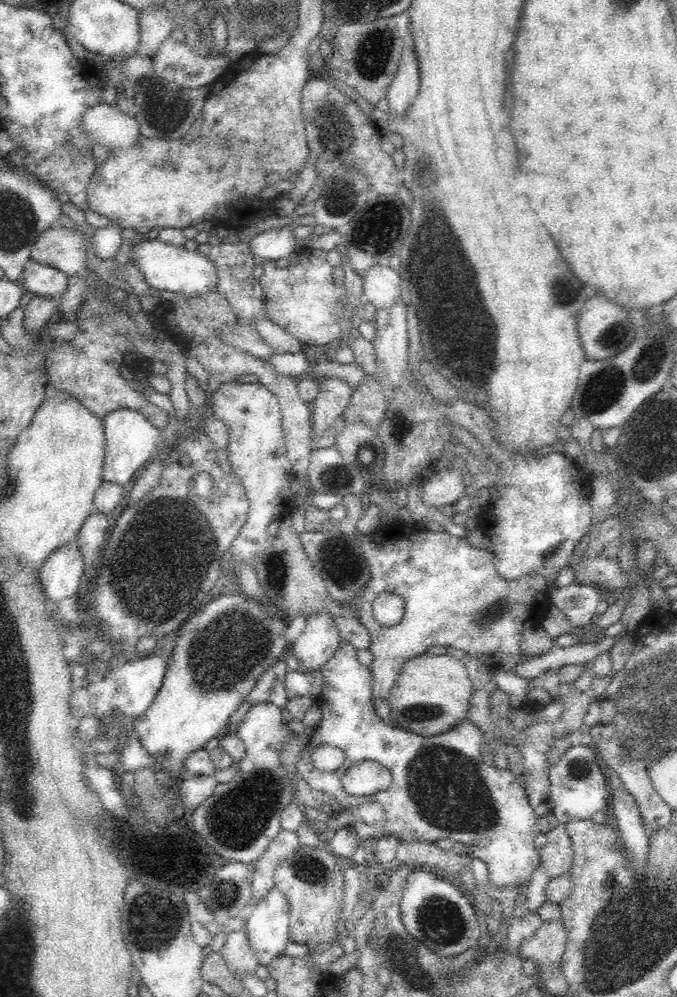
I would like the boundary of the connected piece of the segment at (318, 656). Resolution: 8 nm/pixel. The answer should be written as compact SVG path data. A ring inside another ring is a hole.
M328 613L309 617L306 628L299 635L293 643L292 653L306 672L321 669L342 642L335 622Z

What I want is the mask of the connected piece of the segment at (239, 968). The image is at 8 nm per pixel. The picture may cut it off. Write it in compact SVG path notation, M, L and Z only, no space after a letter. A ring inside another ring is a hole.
M244 927L239 930L227 928L222 937L224 944L221 948L221 955L229 969L241 979L254 974L259 962L250 948Z

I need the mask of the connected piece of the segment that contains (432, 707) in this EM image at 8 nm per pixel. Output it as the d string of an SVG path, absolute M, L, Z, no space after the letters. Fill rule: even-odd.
M423 653L416 656L401 668L396 685L388 696L390 716L396 718L396 724L392 726L423 737L448 732L466 718L473 690L462 655L428 656Z

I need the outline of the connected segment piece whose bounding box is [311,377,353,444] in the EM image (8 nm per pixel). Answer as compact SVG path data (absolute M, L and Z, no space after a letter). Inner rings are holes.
M336 377L320 379L319 394L314 402L311 424L312 444L324 430L335 426L351 399L353 384Z

